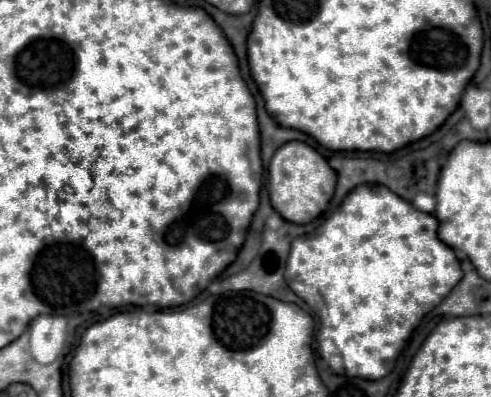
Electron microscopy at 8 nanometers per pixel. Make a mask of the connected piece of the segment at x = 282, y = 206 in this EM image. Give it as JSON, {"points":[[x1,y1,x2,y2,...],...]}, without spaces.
{"points":[[302,141,284,143,270,161,270,203,290,223,310,223,322,215,334,195,336,171,310,145]]}

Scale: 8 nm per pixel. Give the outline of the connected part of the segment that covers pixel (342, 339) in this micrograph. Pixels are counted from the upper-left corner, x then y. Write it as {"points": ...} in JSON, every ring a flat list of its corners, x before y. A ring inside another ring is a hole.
{"points":[[358,185,346,195,338,211,330,214,313,233,294,239,284,277,288,287,314,311,322,307,316,341,320,345,320,355,334,373,362,379,380,379,390,373,388,363,400,355,416,329,418,319,436,307,462,279,460,261,454,249,438,239,436,229,438,219,434,215,416,211,388,187],[330,299,336,305,332,319,326,311]]}

